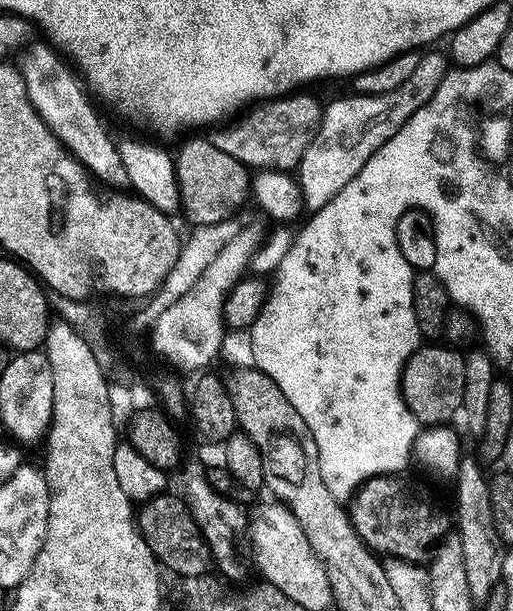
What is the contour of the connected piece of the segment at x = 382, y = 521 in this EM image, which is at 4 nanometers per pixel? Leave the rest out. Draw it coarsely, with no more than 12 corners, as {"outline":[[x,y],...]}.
{"outline":[[396,477],[367,484],[352,523],[377,556],[424,565],[454,523]]}

